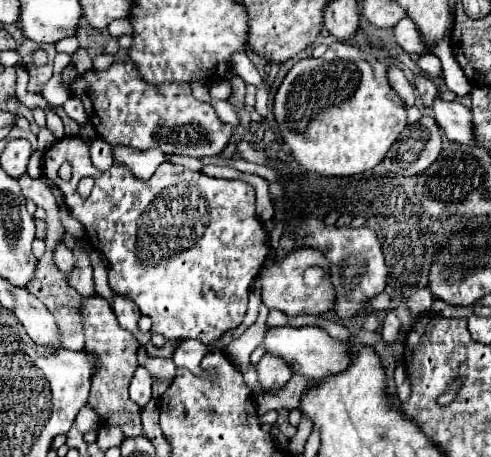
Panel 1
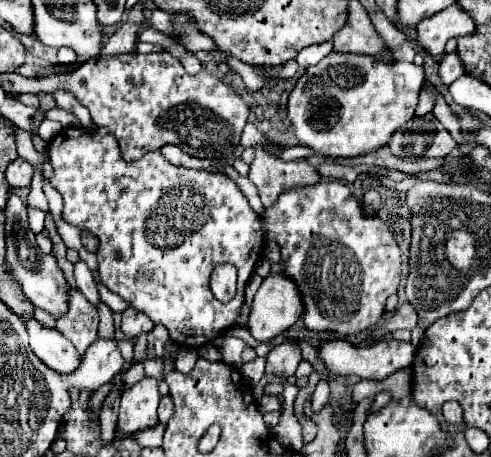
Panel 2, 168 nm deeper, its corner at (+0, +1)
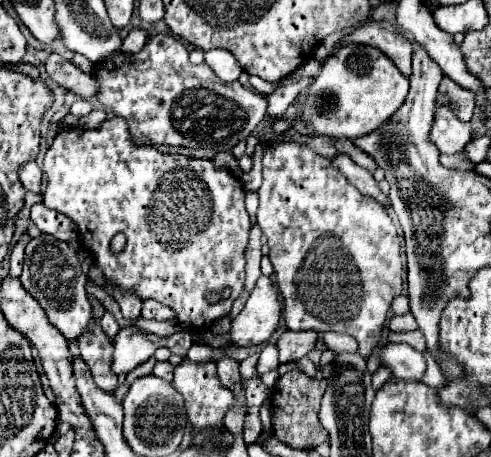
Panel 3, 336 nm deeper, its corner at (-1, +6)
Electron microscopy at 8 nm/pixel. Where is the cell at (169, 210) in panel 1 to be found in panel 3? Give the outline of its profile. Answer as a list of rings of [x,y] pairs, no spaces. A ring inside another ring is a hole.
[[[114,116],[106,122],[102,122],[100,128],[94,128],[94,130],[82,130],[82,128],[64,128],[60,130],[60,134],[56,136],[54,144],[48,148],[46,152],[46,158],[44,158],[44,172],[48,176],[48,186],[44,190],[44,206],[50,208],[50,210],[56,210],[56,212],[62,212],[64,216],[68,216],[76,228],[78,228],[78,234],[80,234],[80,242],[82,246],[94,256],[96,264],[104,270],[104,276],[108,276],[108,280],[112,280],[112,284],[116,284],[118,288],[124,288],[124,290],[132,290],[136,292],[142,300],[144,298],[154,298],[156,302],[160,304],[166,304],[170,306],[176,314],[178,314],[178,322],[184,322],[184,324],[190,324],[192,328],[208,328],[212,322],[224,318],[230,314],[230,308],[232,308],[232,302],[242,294],[244,290],[244,252],[246,252],[246,244],[248,244],[248,234],[250,234],[250,216],[244,208],[244,188],[242,188],[242,182],[238,180],[238,176],[234,176],[230,170],[226,168],[218,168],[214,166],[212,160],[206,160],[206,158],[188,158],[184,154],[162,154],[158,152],[154,146],[150,144],[136,144],[130,140],[128,136],[128,124]],[[122,232],[126,236],[126,246],[122,252],[118,254],[112,254],[112,248],[110,248],[110,242],[112,238]],[[224,288],[230,288],[230,298],[222,300],[220,304],[208,304],[206,302],[206,292],[214,292],[214,290],[224,290]]]

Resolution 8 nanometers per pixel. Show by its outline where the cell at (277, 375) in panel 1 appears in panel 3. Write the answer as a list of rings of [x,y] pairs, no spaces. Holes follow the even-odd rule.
[[[286,330],[278,340],[280,362],[296,362],[306,356],[318,342],[318,332],[292,332]]]

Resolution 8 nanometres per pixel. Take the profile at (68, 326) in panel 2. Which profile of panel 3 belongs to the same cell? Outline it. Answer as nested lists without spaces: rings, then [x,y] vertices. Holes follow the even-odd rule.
[[[98,320],[92,322],[92,328],[80,336],[80,356],[88,364],[94,382],[108,394],[114,394],[118,388],[118,376],[112,372],[112,342],[102,332]]]

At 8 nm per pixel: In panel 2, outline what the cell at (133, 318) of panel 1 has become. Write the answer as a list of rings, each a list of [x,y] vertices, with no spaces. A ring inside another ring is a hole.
[[[127,307],[121,313],[121,331],[127,339],[133,339],[143,331],[151,331],[151,327],[153,327],[153,321],[147,319],[143,313],[135,311],[133,307]]]

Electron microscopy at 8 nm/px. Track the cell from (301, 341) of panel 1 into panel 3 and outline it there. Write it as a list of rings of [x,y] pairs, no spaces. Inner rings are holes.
[[[386,344],[382,348],[382,362],[388,364],[396,378],[420,380],[426,372],[426,358],[410,344]]]

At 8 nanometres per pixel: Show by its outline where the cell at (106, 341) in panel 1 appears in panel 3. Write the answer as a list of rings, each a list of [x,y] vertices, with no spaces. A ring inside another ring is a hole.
[[[158,362],[154,366],[154,374],[166,382],[172,382],[172,376],[174,376],[174,366],[170,362]]]

